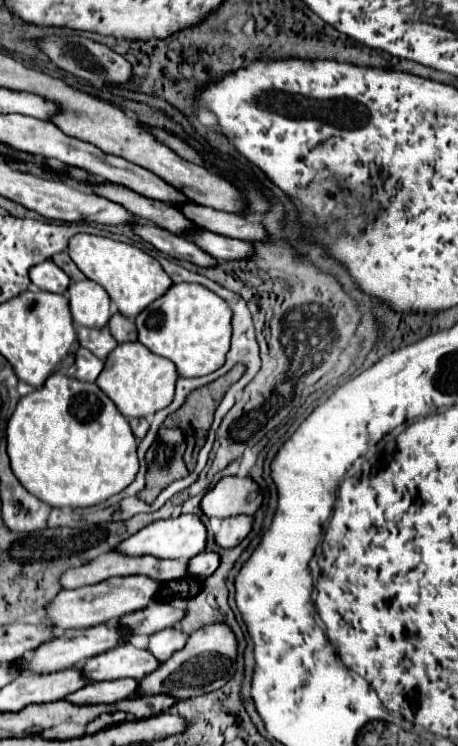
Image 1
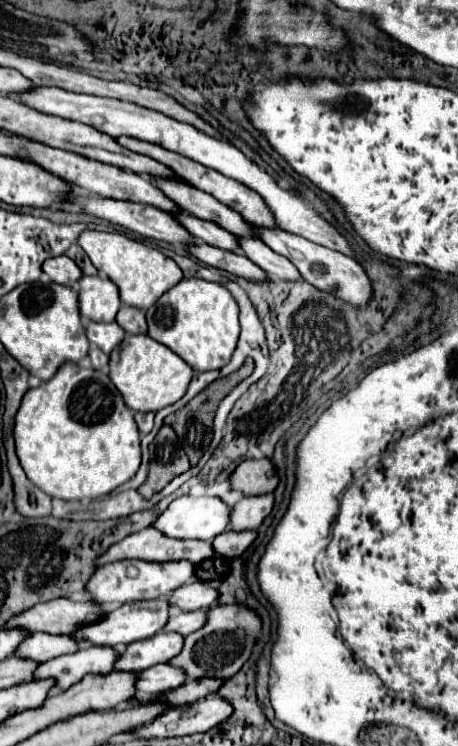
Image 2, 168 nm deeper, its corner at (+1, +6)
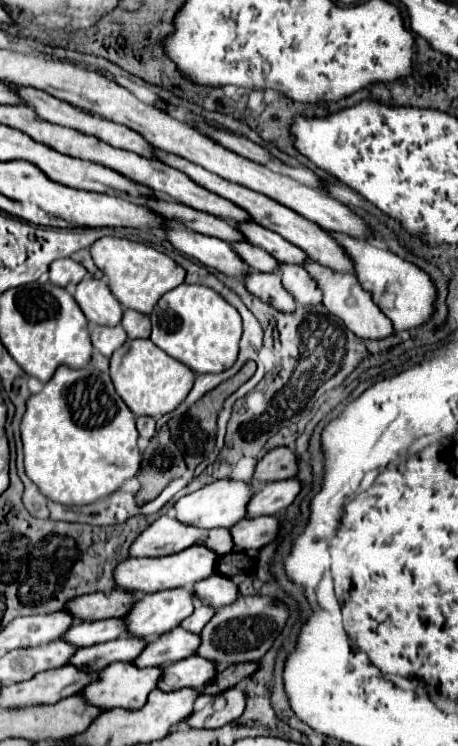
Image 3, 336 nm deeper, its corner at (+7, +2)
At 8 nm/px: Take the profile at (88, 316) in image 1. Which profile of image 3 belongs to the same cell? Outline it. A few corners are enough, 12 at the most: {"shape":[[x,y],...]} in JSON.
{"shape":[[84,278],[74,292],[90,324],[118,326],[122,306],[106,280]]}

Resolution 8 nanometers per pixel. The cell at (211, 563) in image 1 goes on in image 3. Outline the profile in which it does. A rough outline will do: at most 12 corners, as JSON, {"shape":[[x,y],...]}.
{"shape":[[276,516],[242,518],[230,528],[236,546],[256,554],[278,530]]}

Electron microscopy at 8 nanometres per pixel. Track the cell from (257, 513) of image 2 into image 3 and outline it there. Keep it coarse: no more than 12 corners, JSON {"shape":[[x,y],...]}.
{"shape":[[298,478],[264,482],[248,518],[280,514],[294,502]]}

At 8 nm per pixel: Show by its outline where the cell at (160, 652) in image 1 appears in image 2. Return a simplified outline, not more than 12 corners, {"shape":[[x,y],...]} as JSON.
{"shape":[[170,610],[164,632],[188,636],[202,628],[206,612]]}

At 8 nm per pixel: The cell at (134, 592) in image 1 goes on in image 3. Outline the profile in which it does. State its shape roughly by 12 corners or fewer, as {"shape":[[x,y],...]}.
{"shape":[[194,544],[162,558],[130,558],[116,588],[192,588],[216,572],[218,554]]}

